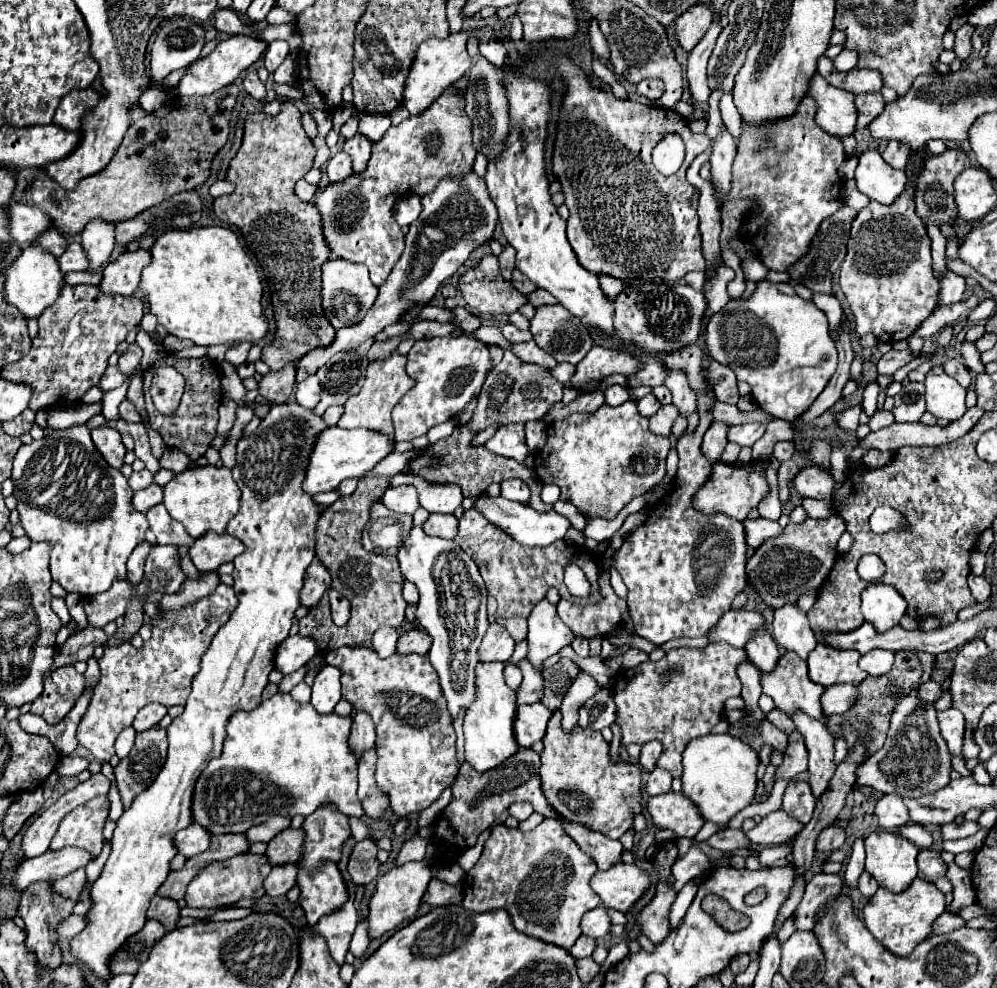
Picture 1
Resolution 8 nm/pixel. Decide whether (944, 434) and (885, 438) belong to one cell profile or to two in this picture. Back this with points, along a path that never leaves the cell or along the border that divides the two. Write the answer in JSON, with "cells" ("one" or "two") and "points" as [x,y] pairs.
{"cells":"one","points":[[913,431]]}

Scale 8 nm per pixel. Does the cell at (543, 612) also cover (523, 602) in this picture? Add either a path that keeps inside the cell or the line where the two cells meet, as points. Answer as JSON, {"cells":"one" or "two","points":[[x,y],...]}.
{"cells":"two","points":[[527,639],[527,620],[530,616],[531,610],[534,608],[534,605],[538,604],[538,601],[541,601],[543,598],[545,598]]}

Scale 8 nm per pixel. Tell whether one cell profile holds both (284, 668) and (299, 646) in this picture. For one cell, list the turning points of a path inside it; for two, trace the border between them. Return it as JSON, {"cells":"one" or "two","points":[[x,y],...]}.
{"cells":"one","points":[[289,659]]}

